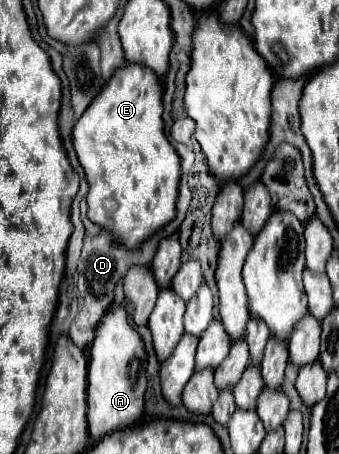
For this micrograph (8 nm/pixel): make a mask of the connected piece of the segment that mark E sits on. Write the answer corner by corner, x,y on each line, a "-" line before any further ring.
128,63
106,83
102,93
90,103
90,109
74,125
74,149
88,179
88,217
92,223
108,229
118,243
138,249
150,235
160,231
176,217
176,199
180,185
180,157
164,135
162,123
162,85
160,79
138,63

